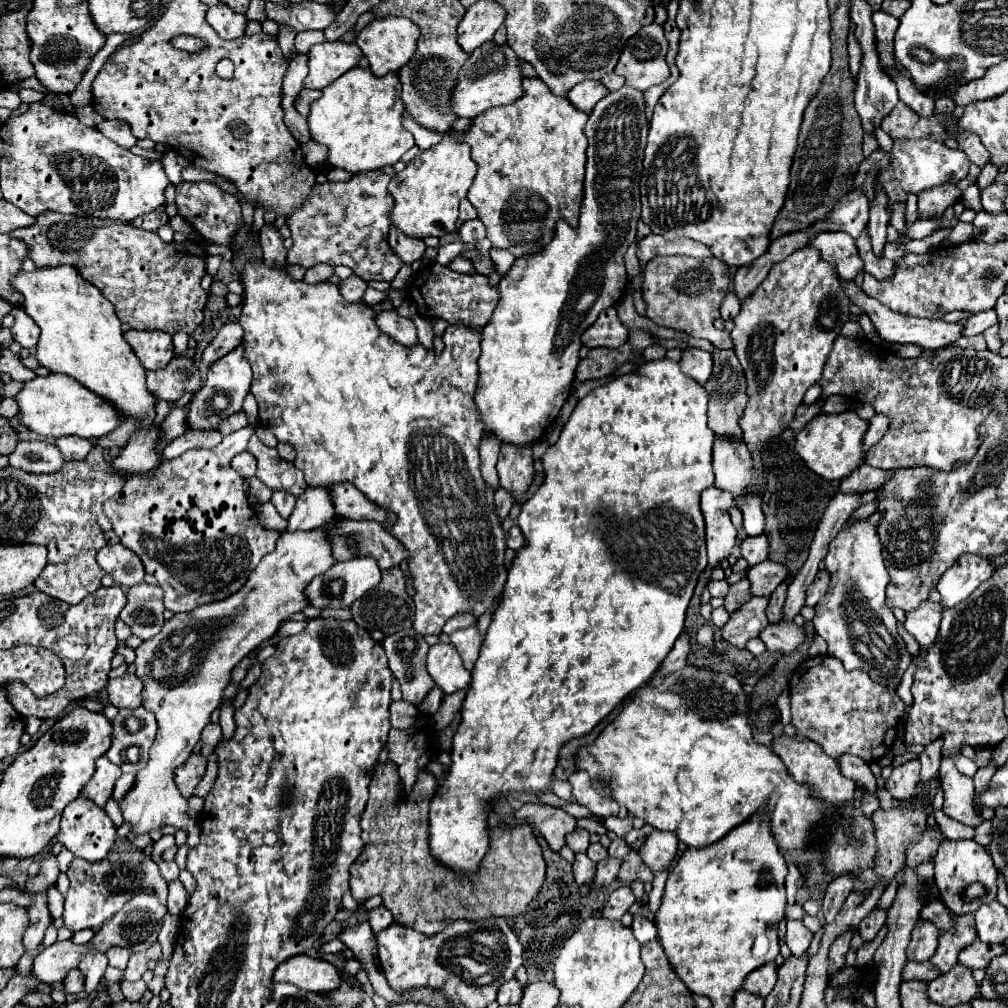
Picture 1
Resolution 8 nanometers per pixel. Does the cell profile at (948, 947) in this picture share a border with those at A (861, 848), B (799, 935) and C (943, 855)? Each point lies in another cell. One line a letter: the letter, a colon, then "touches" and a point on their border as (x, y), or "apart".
A: apart
B: apart
C: touches (962, 913)

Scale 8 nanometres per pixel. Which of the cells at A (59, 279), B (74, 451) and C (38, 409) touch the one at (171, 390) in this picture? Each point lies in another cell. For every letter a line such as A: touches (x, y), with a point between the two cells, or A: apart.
A: touches (147, 388)
B: apart
C: apart

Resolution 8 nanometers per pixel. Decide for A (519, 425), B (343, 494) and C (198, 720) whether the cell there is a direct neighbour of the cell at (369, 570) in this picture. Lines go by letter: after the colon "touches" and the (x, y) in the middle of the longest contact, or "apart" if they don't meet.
A: apart
B: apart
C: touches (311, 580)

